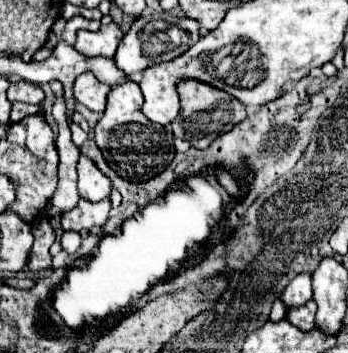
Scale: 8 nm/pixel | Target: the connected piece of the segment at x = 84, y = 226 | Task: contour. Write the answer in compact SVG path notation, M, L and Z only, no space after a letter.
M80 199L72 211L62 215L62 227L66 231L88 233L94 225L104 225L108 213L110 213L110 199L104 199L100 203L90 203L86 199Z

